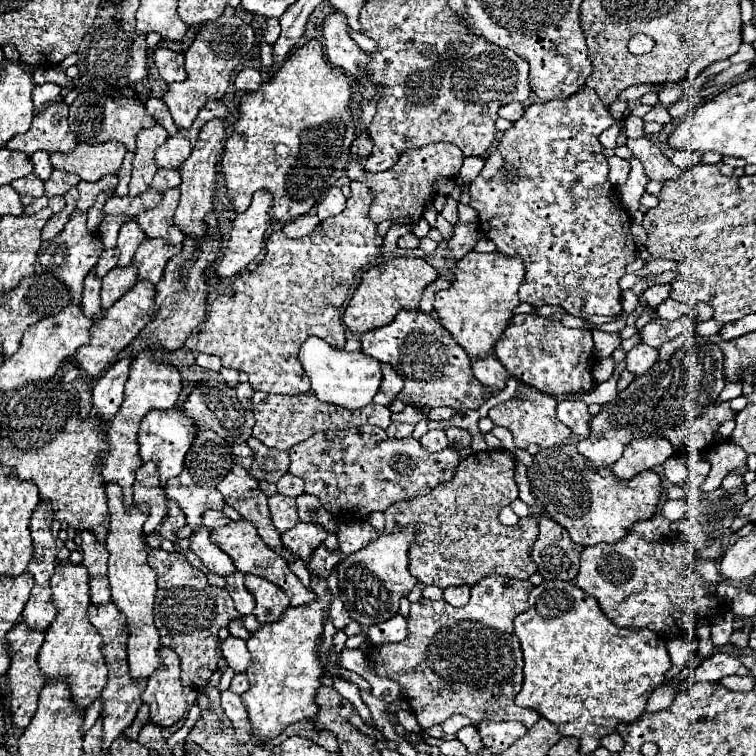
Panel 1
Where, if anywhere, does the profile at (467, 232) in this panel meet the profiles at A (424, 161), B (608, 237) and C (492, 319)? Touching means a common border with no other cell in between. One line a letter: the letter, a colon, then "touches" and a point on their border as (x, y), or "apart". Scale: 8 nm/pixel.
A: apart
B: touches (480, 229)
C: touches (465, 254)

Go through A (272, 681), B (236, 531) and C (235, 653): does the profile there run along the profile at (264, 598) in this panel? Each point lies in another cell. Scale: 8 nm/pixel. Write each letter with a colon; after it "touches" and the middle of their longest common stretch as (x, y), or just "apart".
A: touches (277, 620)
B: touches (272, 582)
C: apart

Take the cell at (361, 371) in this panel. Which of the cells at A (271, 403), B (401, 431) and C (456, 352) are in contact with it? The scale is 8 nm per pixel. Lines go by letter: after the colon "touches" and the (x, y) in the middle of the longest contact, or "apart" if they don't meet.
A: touches (337, 404)
B: apart
C: touches (370, 356)

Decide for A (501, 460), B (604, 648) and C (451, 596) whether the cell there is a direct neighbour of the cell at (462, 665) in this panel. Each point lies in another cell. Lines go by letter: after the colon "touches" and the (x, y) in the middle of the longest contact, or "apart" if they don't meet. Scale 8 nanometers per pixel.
A: touches (500, 574)
B: touches (522, 658)
C: touches (458, 606)

